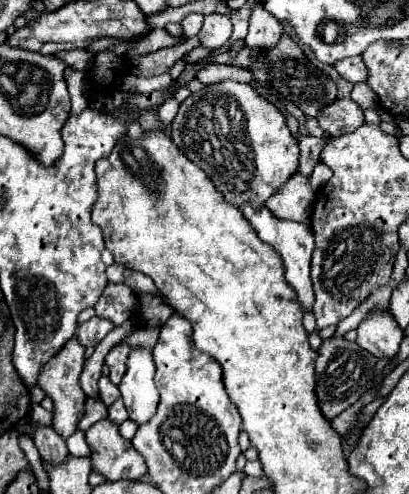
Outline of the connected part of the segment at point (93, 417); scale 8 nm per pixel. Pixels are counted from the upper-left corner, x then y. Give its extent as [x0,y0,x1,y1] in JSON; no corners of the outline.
[78,398,108,432]

